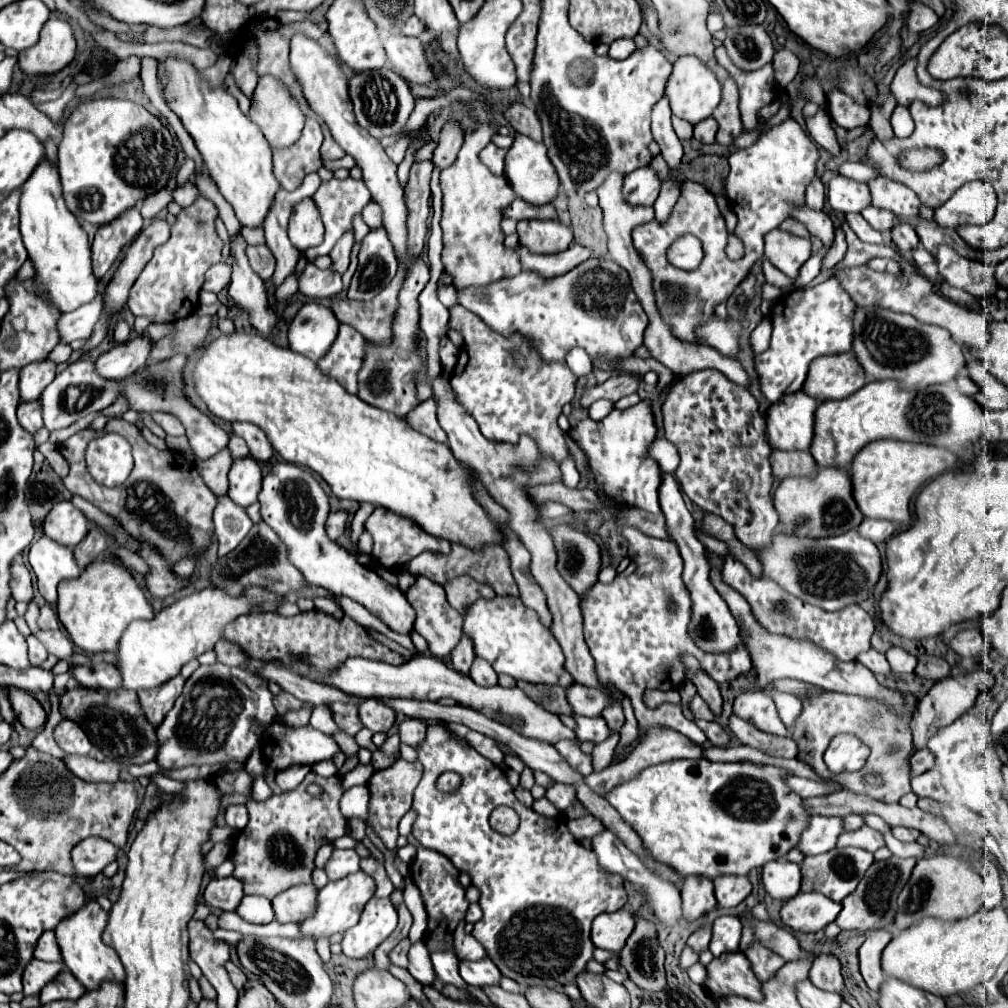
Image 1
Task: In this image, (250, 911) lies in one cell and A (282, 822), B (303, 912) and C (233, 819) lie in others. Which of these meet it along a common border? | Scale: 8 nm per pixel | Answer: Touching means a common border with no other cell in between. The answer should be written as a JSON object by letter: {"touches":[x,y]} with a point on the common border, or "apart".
{"A":{"touches":[259,895]},"B":{"touches":[273,910]},"C":"apart"}

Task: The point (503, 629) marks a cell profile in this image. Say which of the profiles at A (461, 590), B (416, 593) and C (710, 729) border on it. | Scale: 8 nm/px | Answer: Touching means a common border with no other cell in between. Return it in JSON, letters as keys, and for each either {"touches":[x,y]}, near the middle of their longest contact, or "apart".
{"A":{"touches":[474,602]},"B":{"touches":[462,625]},"C":"apart"}

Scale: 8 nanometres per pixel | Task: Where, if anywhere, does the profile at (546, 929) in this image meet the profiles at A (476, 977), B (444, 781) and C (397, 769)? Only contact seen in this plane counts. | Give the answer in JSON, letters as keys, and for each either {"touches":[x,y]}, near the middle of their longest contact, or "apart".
{"A":{"touches":[494,964]},"B":{"touches":[444,773]},"C":{"touches":[418,782]}}

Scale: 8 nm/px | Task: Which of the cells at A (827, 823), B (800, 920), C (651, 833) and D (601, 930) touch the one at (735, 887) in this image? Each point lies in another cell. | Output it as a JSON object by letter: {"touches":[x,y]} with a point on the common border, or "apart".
{"A":"apart","B":"apart","C":{"touches":[731,874]},"D":"apart"}

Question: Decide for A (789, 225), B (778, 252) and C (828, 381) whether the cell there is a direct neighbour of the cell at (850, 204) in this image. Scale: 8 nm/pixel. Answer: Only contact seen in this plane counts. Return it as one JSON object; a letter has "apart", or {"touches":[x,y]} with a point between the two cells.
{"A":"apart","B":"apart","C":"apart"}

